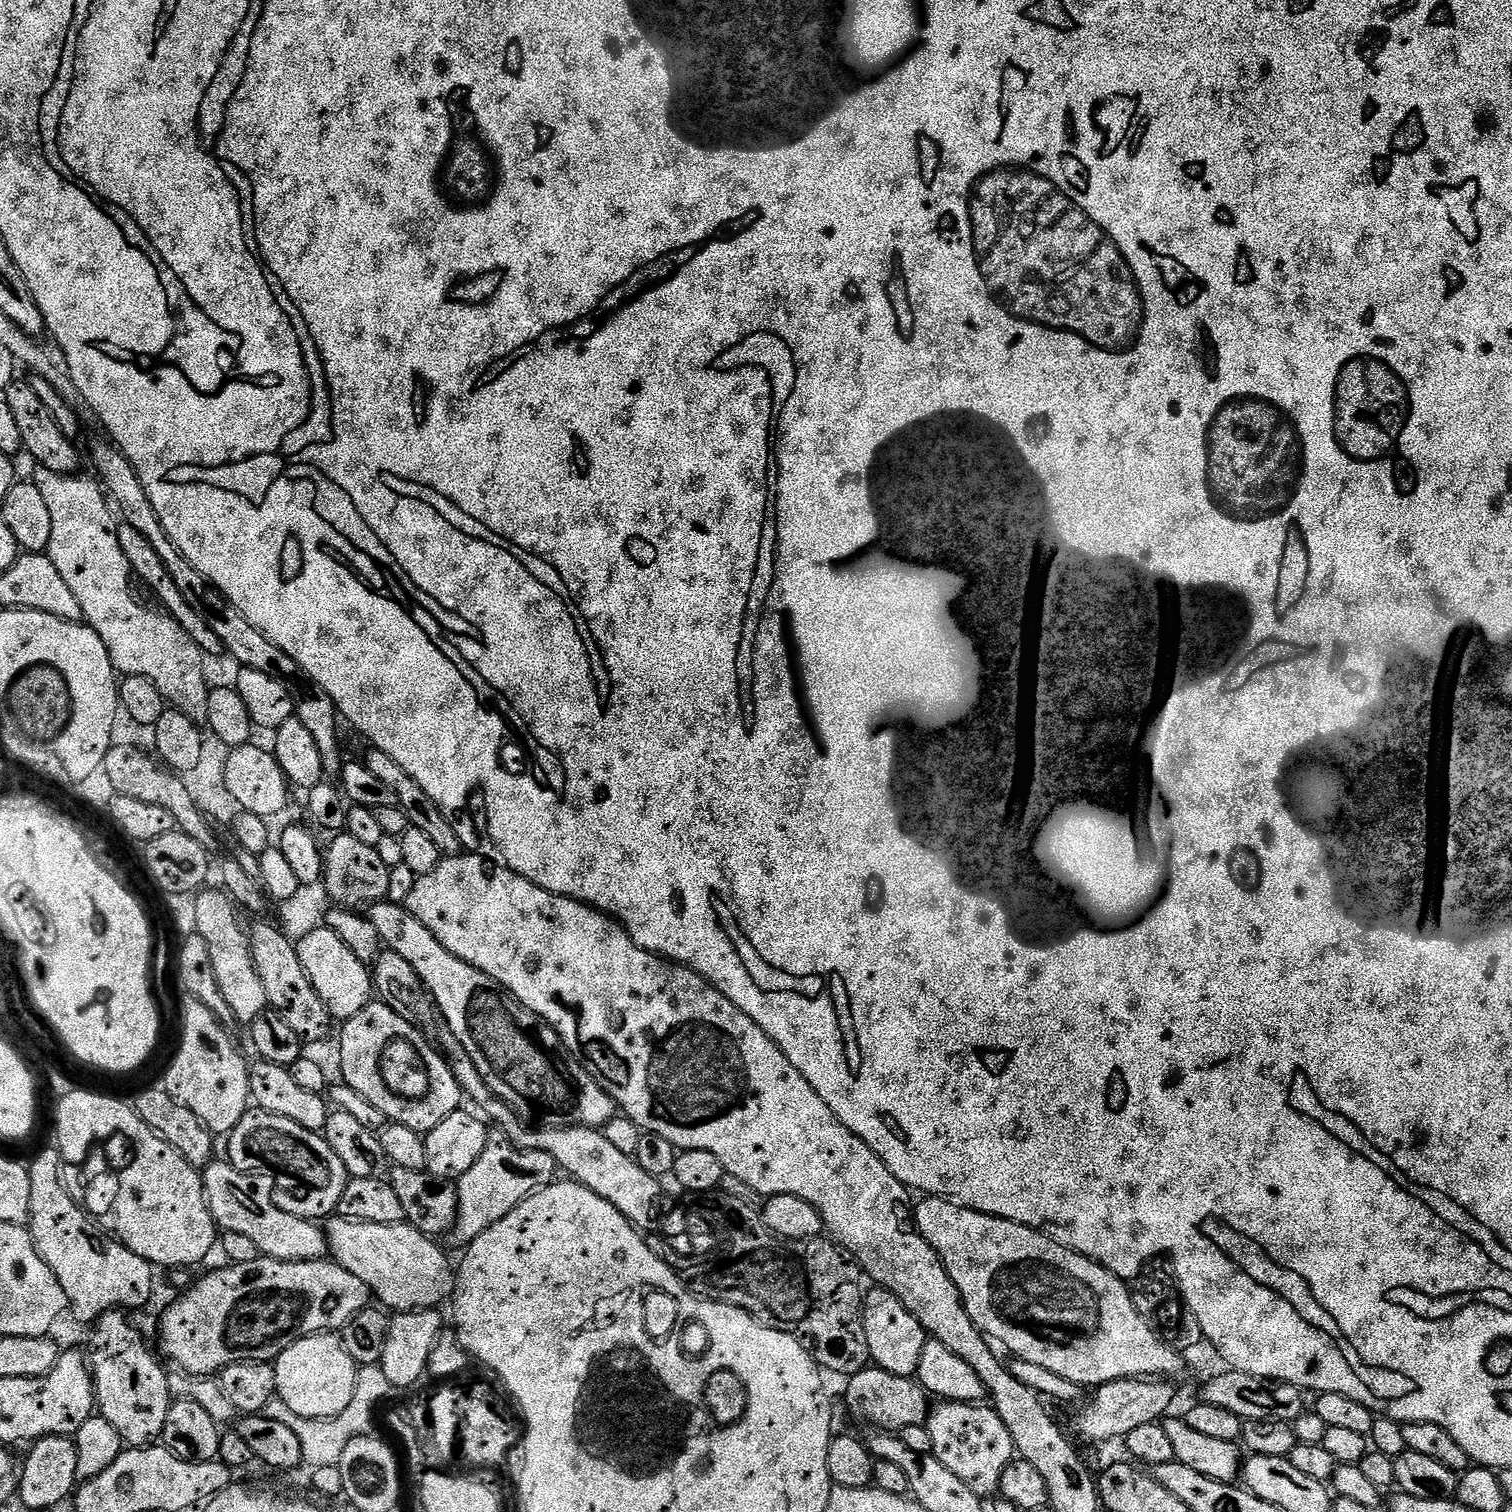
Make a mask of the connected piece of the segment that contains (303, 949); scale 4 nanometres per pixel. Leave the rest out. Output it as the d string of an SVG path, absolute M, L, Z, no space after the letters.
M323 926L295 941L296 953L322 1002L333 1021L343 1022L354 1018L367 1004L373 1003L374 985L369 965L358 962L354 950L334 934L334 930Z

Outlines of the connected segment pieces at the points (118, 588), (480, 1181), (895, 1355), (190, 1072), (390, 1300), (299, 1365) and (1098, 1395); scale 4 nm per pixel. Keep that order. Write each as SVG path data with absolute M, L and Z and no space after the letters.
M39 466L33 469L31 483L38 486L42 499L50 509L50 546L46 554L50 562L54 562L58 574L62 574L66 586L70 586L74 598L78 598L81 617L89 628L96 631L98 638L102 638L110 654L113 669L121 677L137 676L154 682L154 686L158 686L165 701L173 709L186 713L191 720L207 721L206 702L210 683L208 684L207 678L204 677L206 654L196 645L194 638L190 638L190 634L182 630L182 626L173 616L161 614L159 611L151 612L136 597L136 592L132 589L132 584L134 585L132 567L126 562L126 554L122 554L122 546L118 546L116 533L118 520L103 487L95 479L87 480L86 477L80 476L81 474L55 472Z
M507 1138L489 1139L482 1158L462 1174L456 1184L458 1206L456 1220L446 1241L449 1249L463 1250L485 1232L494 1222L502 1222L510 1210L514 1210L527 1196L533 1196L540 1188L546 1187L557 1179L558 1169L554 1158L548 1152L539 1152L529 1148L518 1148Z
M872 1286L869 1289L864 1292L864 1333L866 1346L870 1346L871 1363L890 1374L915 1377L918 1362L922 1362L922 1350L930 1339L928 1333L887 1288Z
M188 998L184 1004L184 1029L180 1032L180 1049L177 1050L176 1057L173 1058L172 1065L162 1081L164 1091L172 1095L176 1103L181 1104L183 1108L190 1109L216 1138L227 1137L228 1133L234 1130L234 1126L242 1122L242 1118L250 1111L252 1095L248 1077L249 1061L246 1062L240 1057L235 1042L228 1037L224 1028L227 1027L200 1000Z
M336 1214L327 1221L326 1235L331 1259L350 1270L354 1278L362 1278L369 1293L393 1313L435 1309L454 1291L454 1268L448 1265L449 1253L443 1247L440 1249L433 1237L424 1236L407 1222L378 1226Z
M336 1334L307 1336L294 1342L274 1361L276 1394L282 1402L302 1418L329 1420L342 1414L354 1398L358 1366L344 1348L344 1341Z
M1137 1378L1099 1385L1088 1405L1076 1416L1077 1434L1092 1444L1104 1444L1107 1440L1119 1441L1138 1426L1163 1421L1169 1415L1168 1407L1176 1396L1176 1388L1172 1384L1175 1383L1164 1378Z

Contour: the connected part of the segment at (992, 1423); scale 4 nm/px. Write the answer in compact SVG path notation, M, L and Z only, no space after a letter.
M940 1402L937 1405L929 1411L926 1425L930 1430L932 1455L946 1466L946 1470L953 1472L954 1478L962 1478L974 1494L981 1498L995 1497L1000 1491L1002 1470L1006 1470L1008 1463L1017 1455L1010 1430L1006 1430L1006 1422L998 1418L995 1408L980 1402Z

